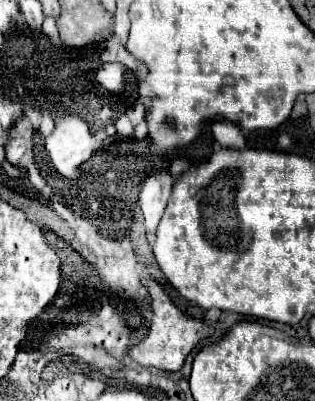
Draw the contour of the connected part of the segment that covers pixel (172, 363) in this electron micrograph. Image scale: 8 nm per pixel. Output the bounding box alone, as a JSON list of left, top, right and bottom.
[127,279,213,371]

